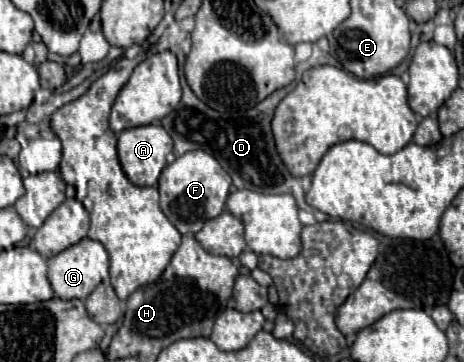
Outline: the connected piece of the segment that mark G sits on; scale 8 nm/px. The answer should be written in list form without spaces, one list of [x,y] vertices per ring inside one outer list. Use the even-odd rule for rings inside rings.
[[[90,238],[80,240],[78,244],[66,248],[64,252],[48,260],[48,280],[52,284],[54,294],[62,300],[86,298],[106,276],[108,276],[108,252],[100,242]]]

